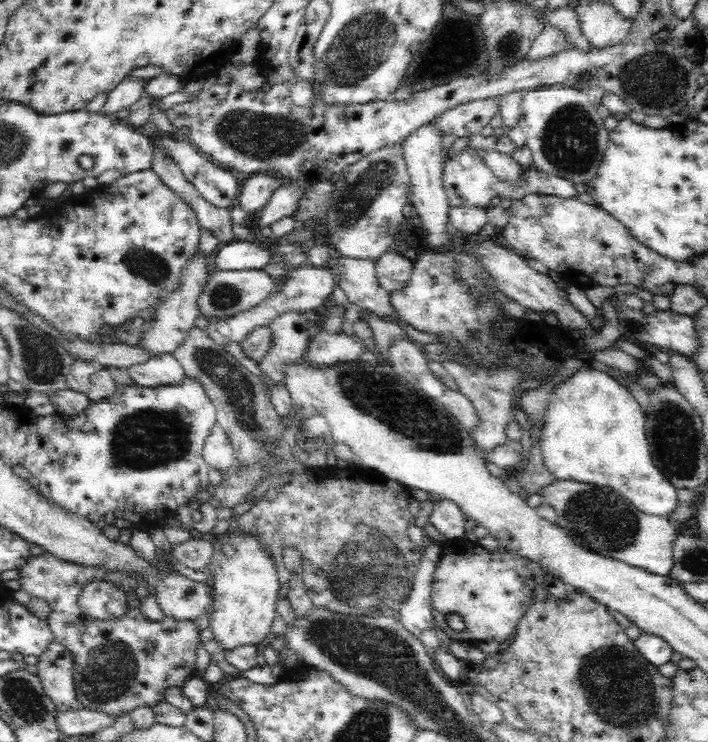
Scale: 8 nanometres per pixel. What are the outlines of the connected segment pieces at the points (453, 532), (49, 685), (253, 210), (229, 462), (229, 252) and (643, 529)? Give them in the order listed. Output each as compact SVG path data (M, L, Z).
M434 500L428 520L434 529L444 534L449 541L465 535L465 520L462 511L454 503L446 500Z
M56 640L39 656L37 675L46 694L57 704L57 710L78 710L82 705L74 693L75 658L72 651Z
M258 173L250 177L239 192L240 208L244 210L246 217L259 217L266 202L272 194L272 190L280 183L278 177L271 174Z
M217 422L212 425L210 434L206 437L203 457L209 469L217 471L227 470L238 462L231 440Z
M234 241L219 246L213 256L214 270L231 273L241 270L261 270L271 259L271 245L264 248L248 241Z
M564 480L540 486L534 493L540 496L542 505L556 511L555 522L582 548L658 576L668 576L673 564L672 542L678 530L669 519L638 510L612 487Z

